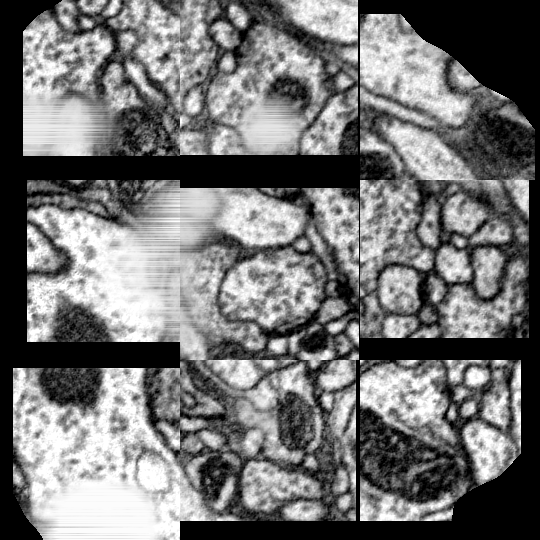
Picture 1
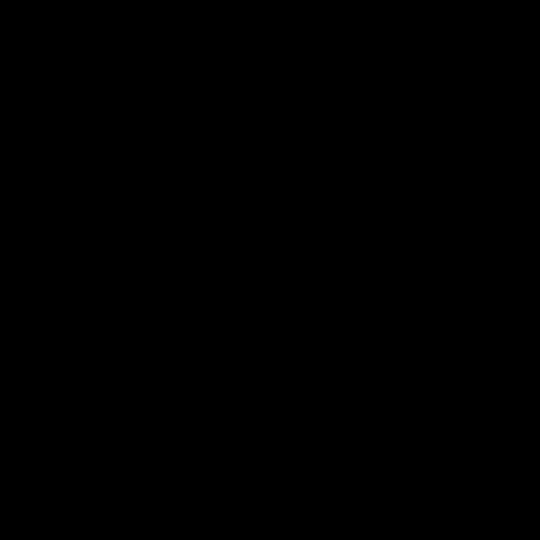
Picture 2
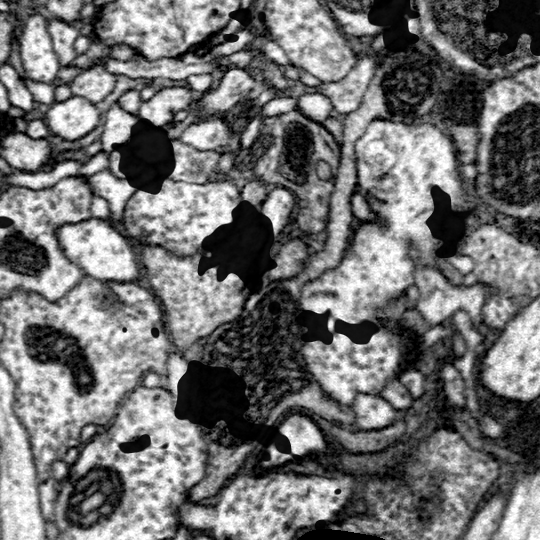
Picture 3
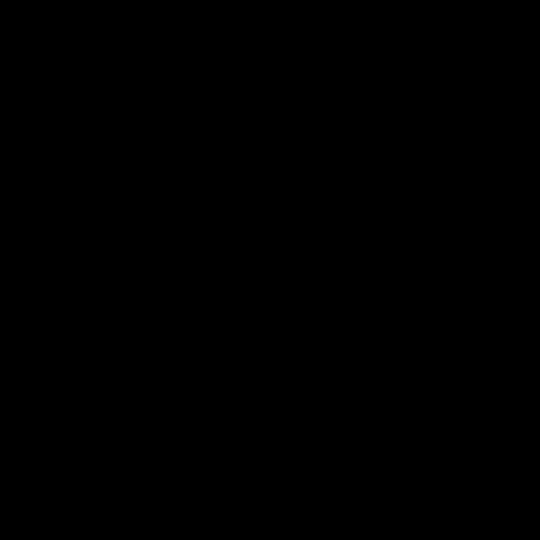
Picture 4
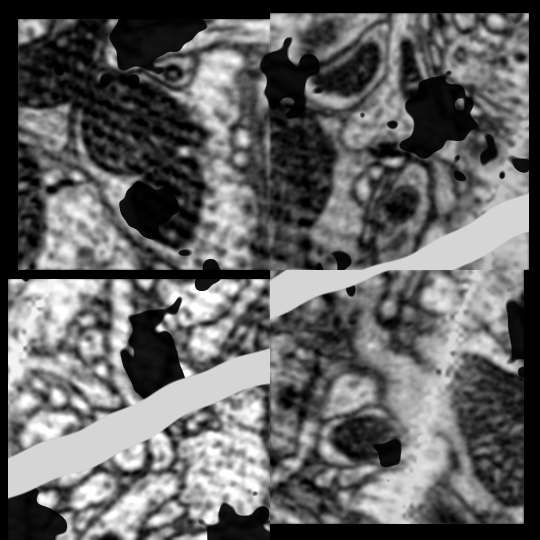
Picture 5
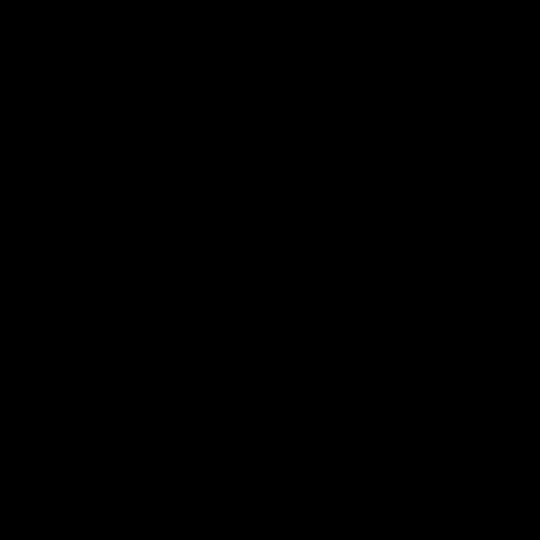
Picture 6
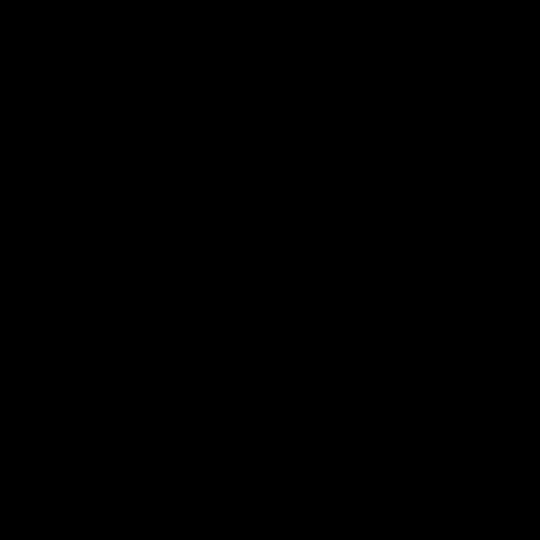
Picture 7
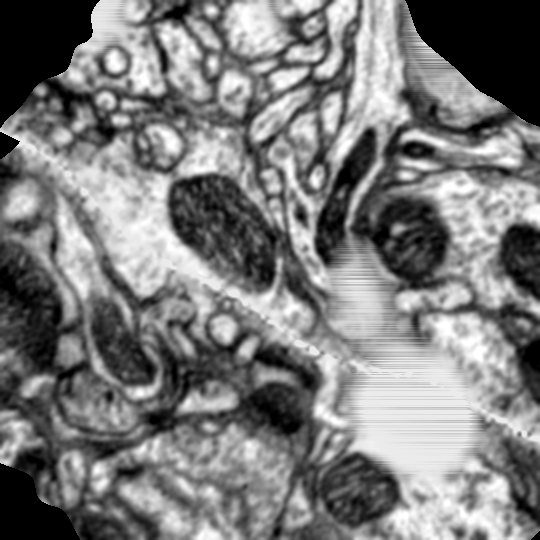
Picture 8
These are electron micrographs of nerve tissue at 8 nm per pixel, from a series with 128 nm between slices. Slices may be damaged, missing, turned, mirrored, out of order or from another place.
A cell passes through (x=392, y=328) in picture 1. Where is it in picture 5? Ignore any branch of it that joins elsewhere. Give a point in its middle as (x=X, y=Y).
(x=101, y=394)

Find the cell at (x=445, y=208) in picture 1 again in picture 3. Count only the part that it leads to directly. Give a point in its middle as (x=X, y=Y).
(x=18, y=151)

